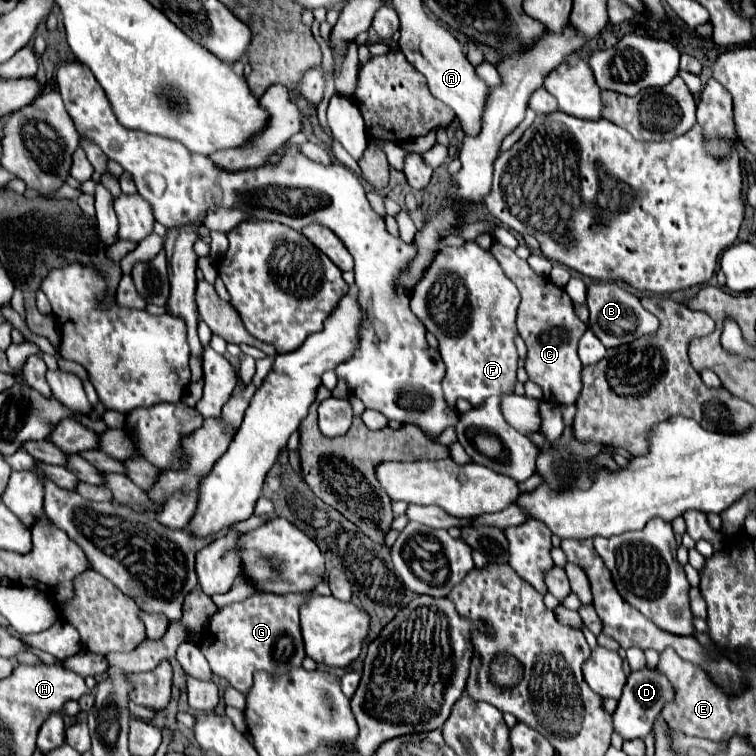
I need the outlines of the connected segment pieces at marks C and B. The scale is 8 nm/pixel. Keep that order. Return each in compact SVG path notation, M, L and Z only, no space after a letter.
M500 243L492 245L492 255L504 269L504 273L514 281L522 295L522 303L518 307L518 331L520 337L526 341L528 357L526 357L526 373L530 381L542 387L544 401L556 403L556 405L570 405L576 403L582 391L582 363L578 359L576 347L580 337L586 331L586 325L576 317L572 299L568 293L556 285L552 285L550 279L544 279L536 275L530 265L516 257L514 249L508 249Z
M616 283L588 285L588 309L590 309L590 329L604 343L604 347L620 347L632 343L636 337L644 333L654 333L658 329L656 317L640 305L640 299Z

